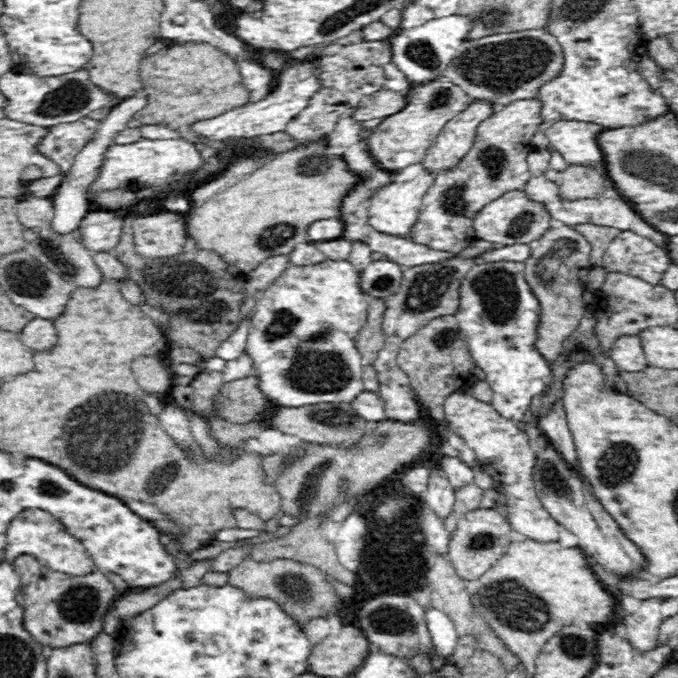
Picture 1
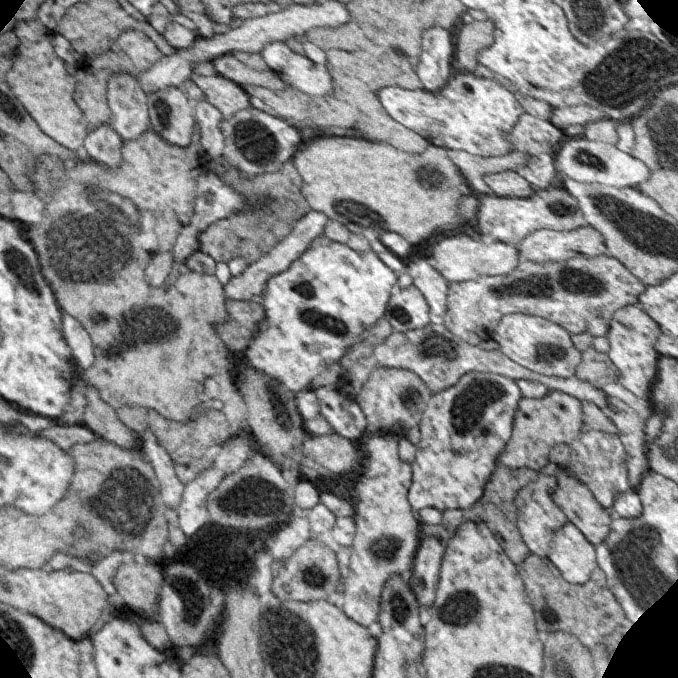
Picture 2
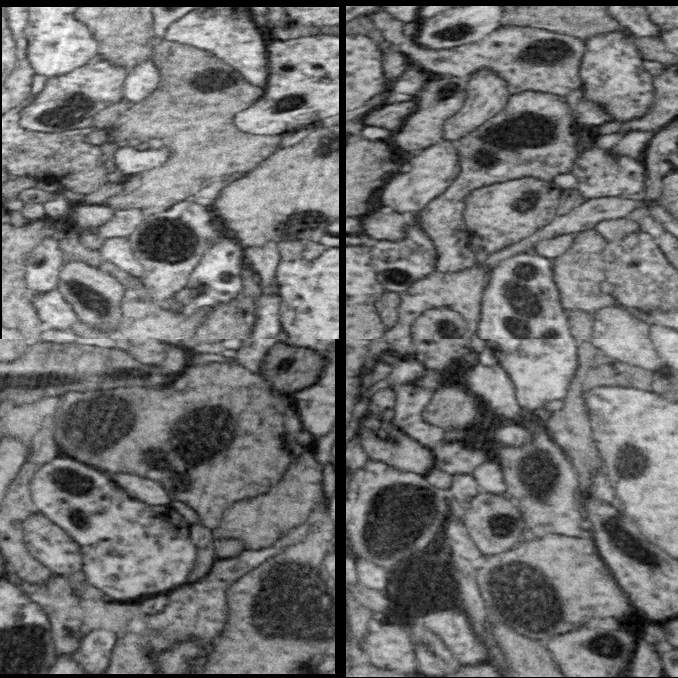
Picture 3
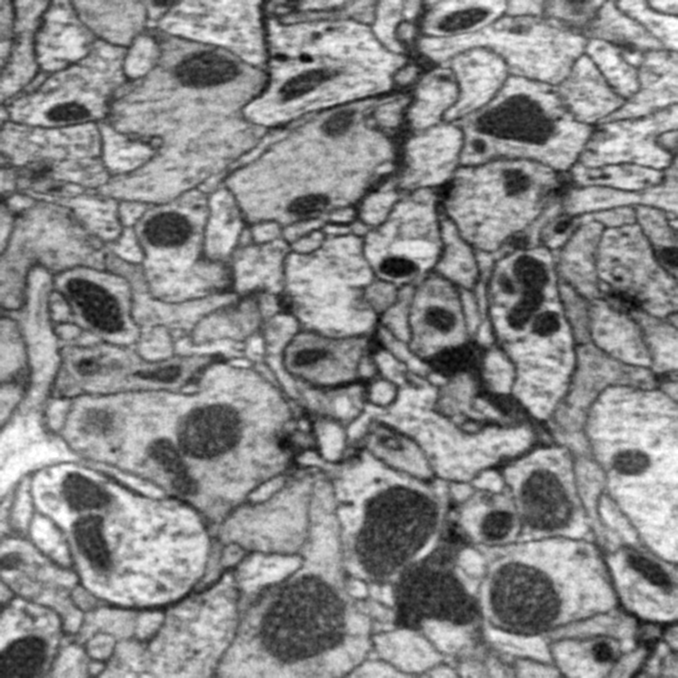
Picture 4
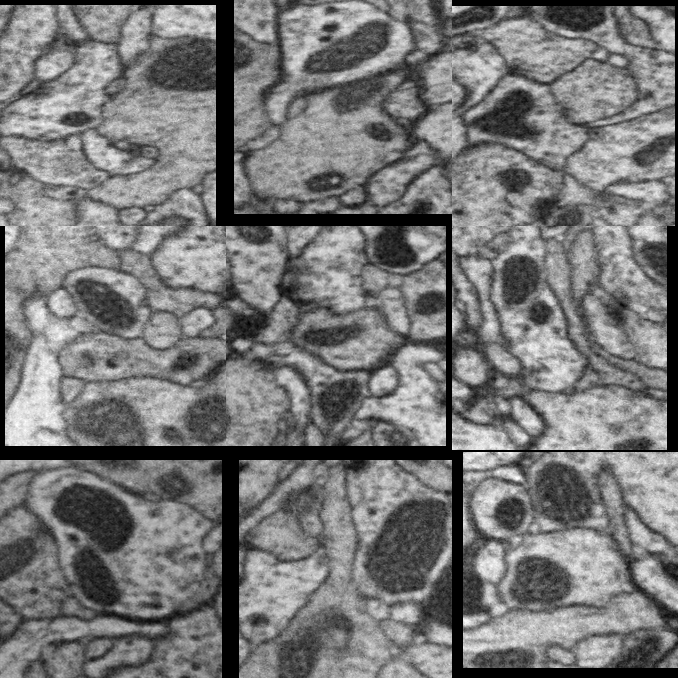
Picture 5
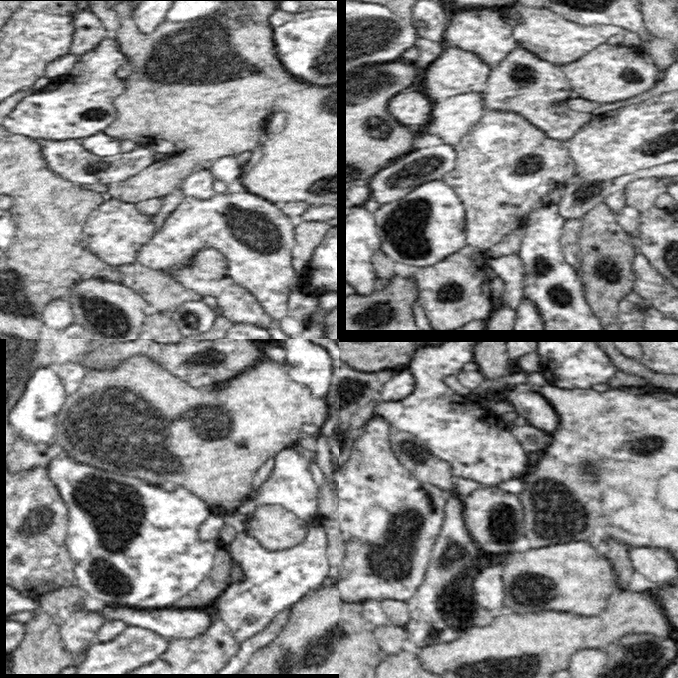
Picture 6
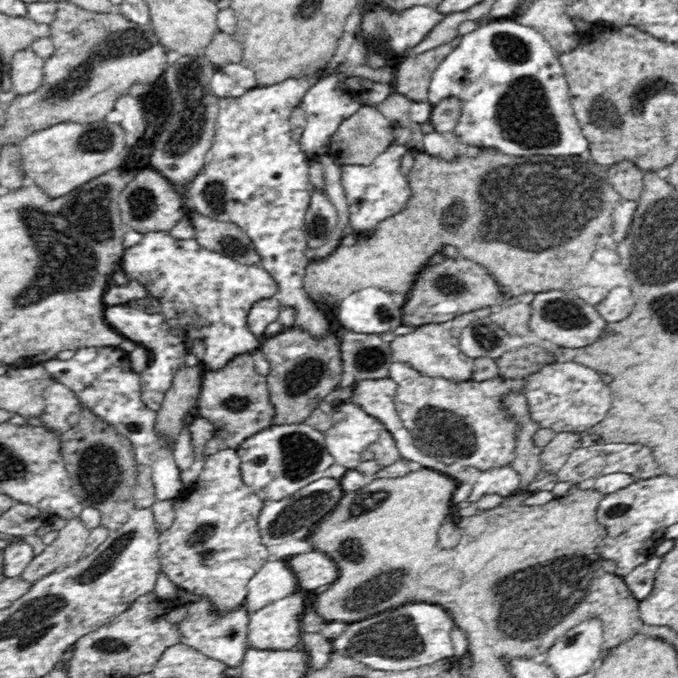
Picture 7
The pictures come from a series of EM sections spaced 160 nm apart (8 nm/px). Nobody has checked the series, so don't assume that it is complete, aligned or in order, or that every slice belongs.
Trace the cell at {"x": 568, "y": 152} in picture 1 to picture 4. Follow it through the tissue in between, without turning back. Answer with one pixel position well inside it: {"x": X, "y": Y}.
{"x": 627, "y": 177}

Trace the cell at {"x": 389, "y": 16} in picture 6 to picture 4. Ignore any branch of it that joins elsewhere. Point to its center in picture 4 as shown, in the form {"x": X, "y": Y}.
{"x": 318, "y": 65}

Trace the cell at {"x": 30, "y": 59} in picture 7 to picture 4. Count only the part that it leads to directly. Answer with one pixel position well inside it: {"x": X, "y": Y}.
{"x": 585, "y": 660}

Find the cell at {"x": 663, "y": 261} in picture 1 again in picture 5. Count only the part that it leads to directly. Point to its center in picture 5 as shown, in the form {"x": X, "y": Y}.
{"x": 620, "y": 276}

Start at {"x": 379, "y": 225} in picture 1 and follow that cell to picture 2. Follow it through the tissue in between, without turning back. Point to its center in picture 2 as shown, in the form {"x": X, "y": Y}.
{"x": 461, "y": 259}

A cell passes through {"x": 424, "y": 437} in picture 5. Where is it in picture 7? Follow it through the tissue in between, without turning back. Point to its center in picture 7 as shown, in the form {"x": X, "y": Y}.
{"x": 206, "y": 297}

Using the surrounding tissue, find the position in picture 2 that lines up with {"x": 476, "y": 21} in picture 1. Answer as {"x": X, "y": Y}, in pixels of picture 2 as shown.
{"x": 635, "y": 178}

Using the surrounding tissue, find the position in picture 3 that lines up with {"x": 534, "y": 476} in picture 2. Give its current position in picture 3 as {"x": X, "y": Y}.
{"x": 599, "y": 319}

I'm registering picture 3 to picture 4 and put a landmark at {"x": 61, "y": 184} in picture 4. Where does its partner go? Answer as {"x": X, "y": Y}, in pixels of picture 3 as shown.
{"x": 63, "y": 191}

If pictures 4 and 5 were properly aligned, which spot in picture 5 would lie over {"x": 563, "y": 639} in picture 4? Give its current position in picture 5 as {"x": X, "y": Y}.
{"x": 573, "y": 629}

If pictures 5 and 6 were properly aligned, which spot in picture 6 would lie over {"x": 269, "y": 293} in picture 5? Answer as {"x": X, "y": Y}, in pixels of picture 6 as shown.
{"x": 274, "y": 301}

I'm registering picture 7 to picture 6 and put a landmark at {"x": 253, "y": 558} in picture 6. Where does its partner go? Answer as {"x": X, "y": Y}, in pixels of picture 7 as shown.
{"x": 382, "y": 101}

